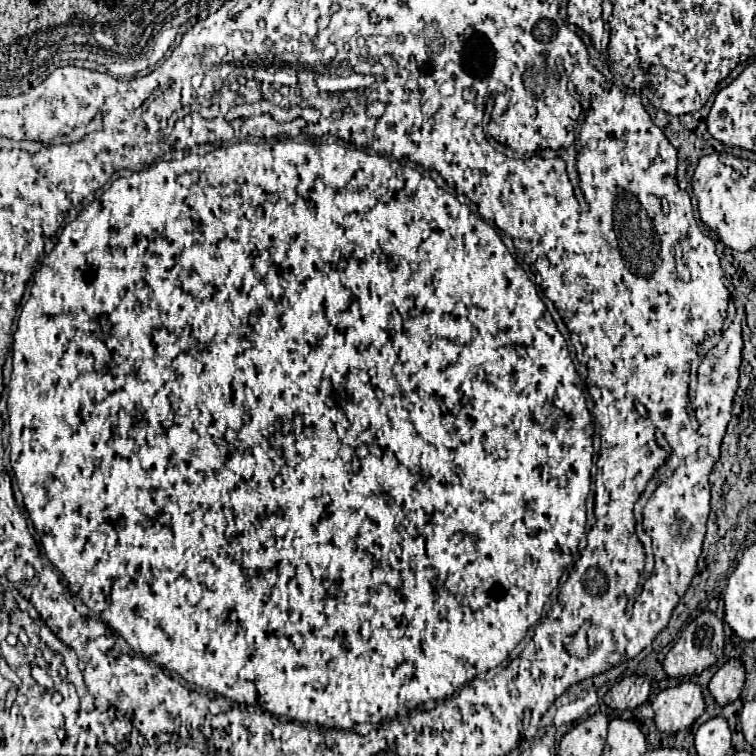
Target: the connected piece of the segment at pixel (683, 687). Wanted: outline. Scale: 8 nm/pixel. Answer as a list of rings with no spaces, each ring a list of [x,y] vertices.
[[[685,680],[677,686],[661,690],[651,706],[655,710],[655,724],[661,732],[685,730],[705,710],[701,686],[695,680]]]

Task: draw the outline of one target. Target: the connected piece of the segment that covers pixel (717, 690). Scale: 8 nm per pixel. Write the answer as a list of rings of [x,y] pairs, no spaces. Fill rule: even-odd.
[[[731,658],[711,678],[709,692],[713,694],[719,706],[725,706],[739,698],[743,684],[745,684],[745,666],[739,658]]]

